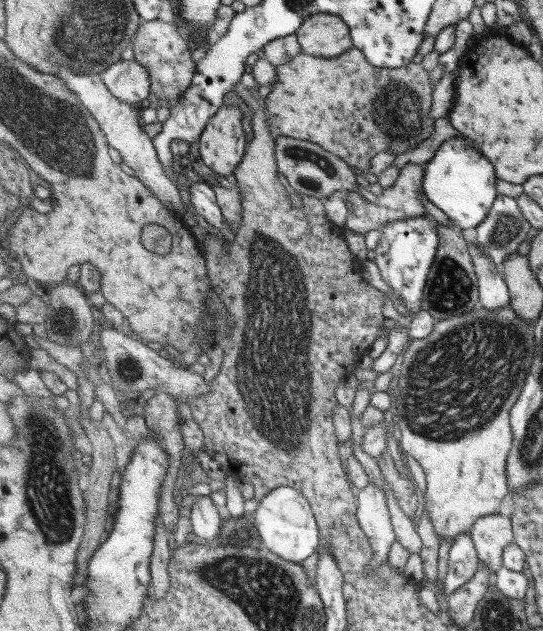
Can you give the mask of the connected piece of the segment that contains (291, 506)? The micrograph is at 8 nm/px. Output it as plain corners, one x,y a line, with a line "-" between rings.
280,486
267,493
267,496
259,501
250,519
267,548
281,558
300,563
321,548
322,536
312,503
296,487

